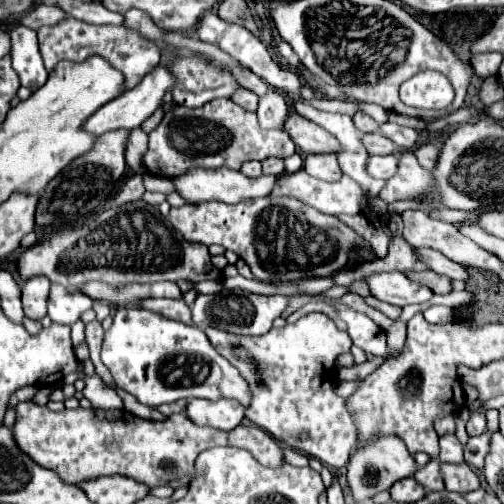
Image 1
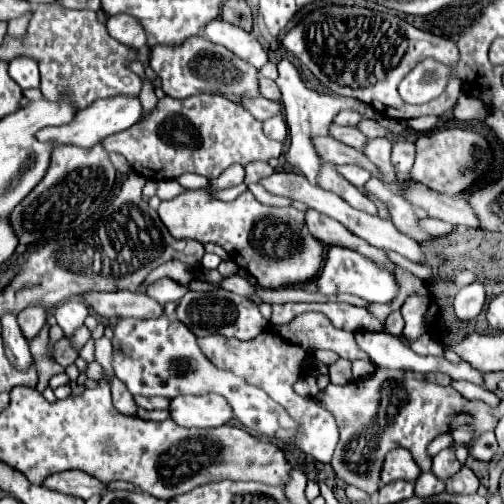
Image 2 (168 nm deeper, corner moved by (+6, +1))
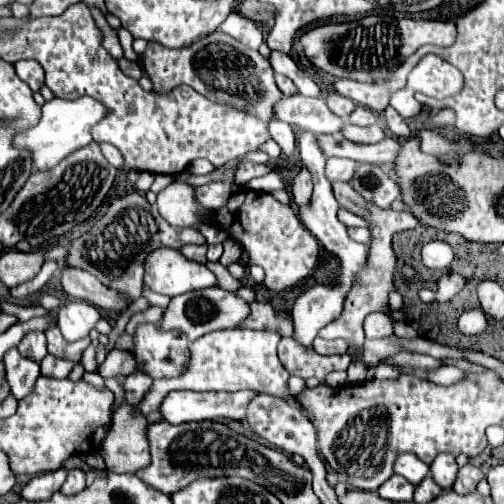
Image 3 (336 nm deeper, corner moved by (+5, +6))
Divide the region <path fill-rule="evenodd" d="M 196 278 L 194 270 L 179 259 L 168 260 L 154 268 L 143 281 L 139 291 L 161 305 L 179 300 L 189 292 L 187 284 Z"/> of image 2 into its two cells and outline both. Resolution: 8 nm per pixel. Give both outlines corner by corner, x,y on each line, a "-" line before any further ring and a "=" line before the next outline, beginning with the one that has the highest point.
173,258
171,261
168,260
161,264
161,266
154,268
148,274
145,281
143,281
139,291
141,291
142,294
146,294
147,287
163,277
171,278
175,280
175,282
187,286
192,279
196,278
196,274
194,270
190,269
185,263
181,262
181,260
179,261
179,259
=
161,278
147,287
146,294
161,305
179,300
189,292
189,288
171,278

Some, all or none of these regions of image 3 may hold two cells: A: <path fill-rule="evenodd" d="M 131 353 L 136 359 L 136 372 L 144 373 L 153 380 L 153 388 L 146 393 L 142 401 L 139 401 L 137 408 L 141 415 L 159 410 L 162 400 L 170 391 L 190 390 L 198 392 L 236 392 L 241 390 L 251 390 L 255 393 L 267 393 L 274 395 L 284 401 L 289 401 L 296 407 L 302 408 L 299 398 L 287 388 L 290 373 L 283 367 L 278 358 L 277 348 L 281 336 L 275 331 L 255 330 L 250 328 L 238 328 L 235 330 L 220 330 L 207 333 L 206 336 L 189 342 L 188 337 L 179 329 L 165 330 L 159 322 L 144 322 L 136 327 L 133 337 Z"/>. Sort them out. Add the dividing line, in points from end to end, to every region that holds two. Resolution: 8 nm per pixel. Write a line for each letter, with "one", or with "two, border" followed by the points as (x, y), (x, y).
A: two, border (189, 342), (189, 363), (181, 375), (169, 379), (153, 380)

